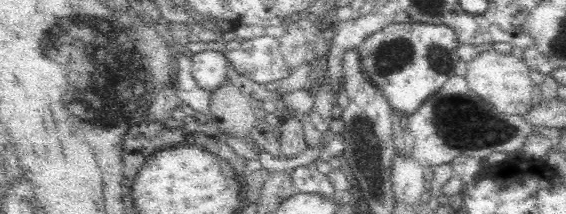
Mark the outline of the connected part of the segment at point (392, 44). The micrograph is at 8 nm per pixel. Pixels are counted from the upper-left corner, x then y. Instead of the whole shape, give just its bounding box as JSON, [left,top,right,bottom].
[356,23,461,114]

